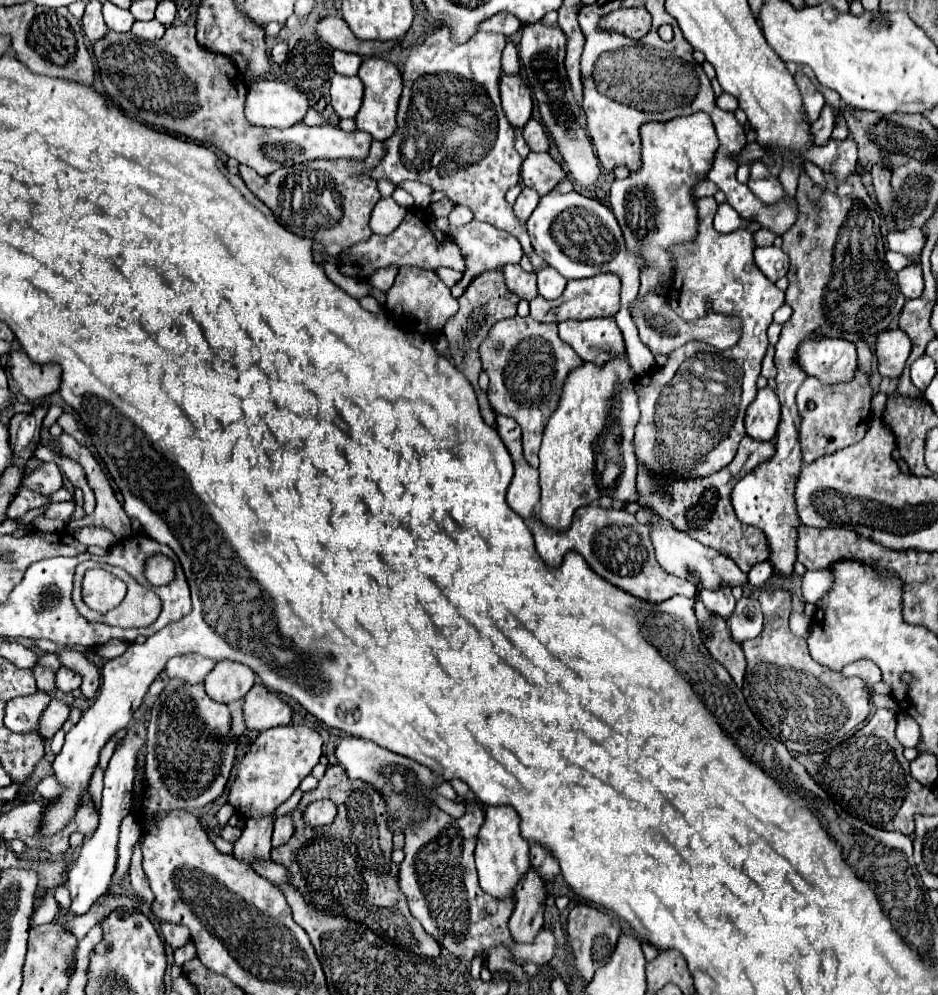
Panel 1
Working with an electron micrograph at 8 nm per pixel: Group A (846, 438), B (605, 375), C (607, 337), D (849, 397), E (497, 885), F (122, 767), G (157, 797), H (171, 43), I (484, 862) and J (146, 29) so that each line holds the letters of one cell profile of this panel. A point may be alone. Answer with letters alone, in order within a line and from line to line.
A D
B
C
E I
F
G
H
J

